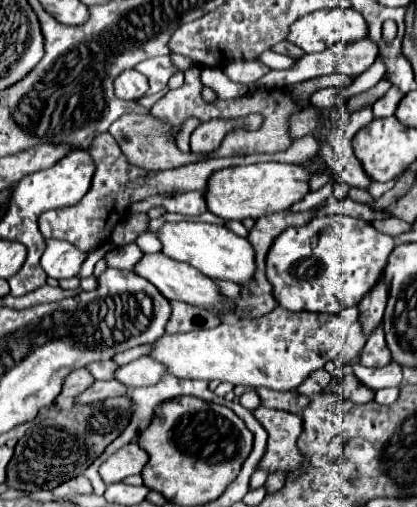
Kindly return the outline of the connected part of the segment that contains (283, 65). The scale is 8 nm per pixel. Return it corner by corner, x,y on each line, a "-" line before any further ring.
265,51
259,59
265,61
265,65
269,69
291,69
291,65
297,63
297,59
293,59
289,55
279,55
279,53
273,53
273,51

